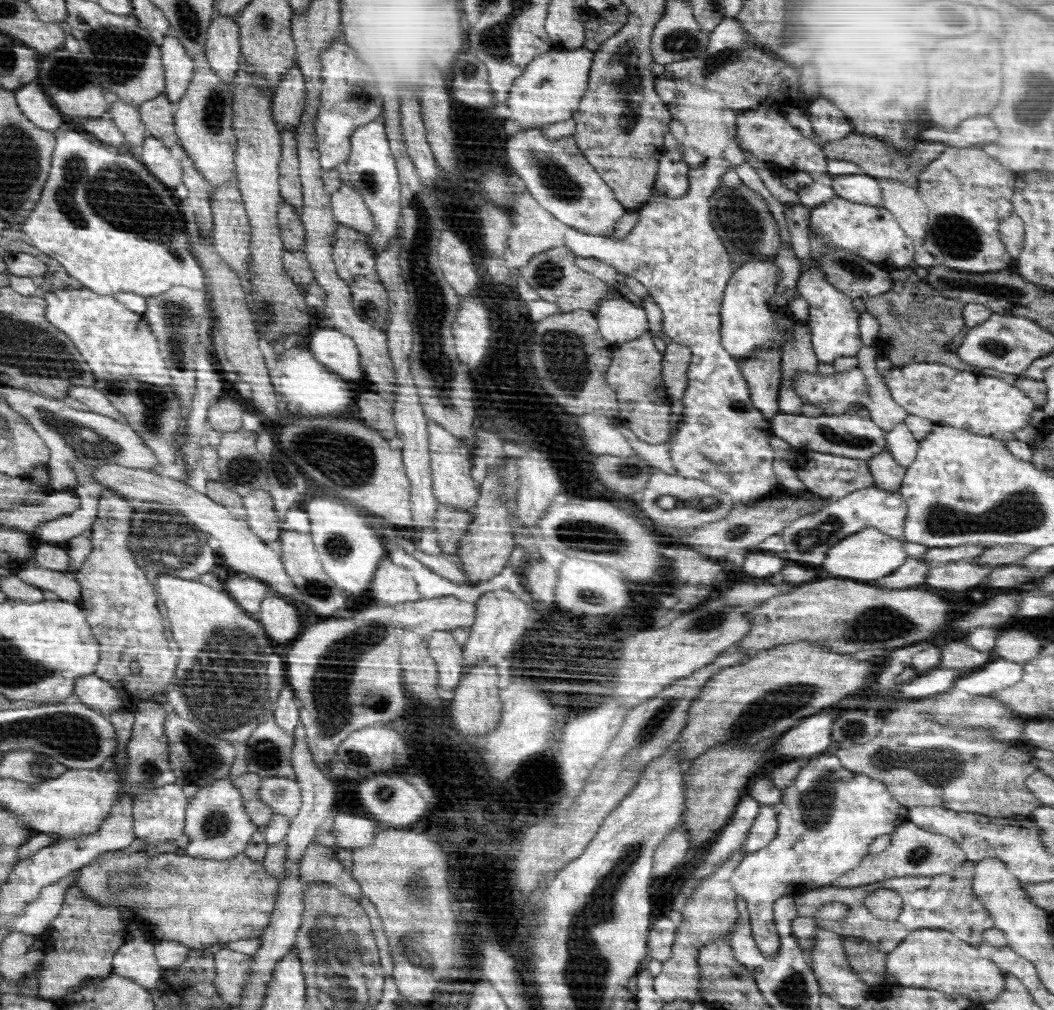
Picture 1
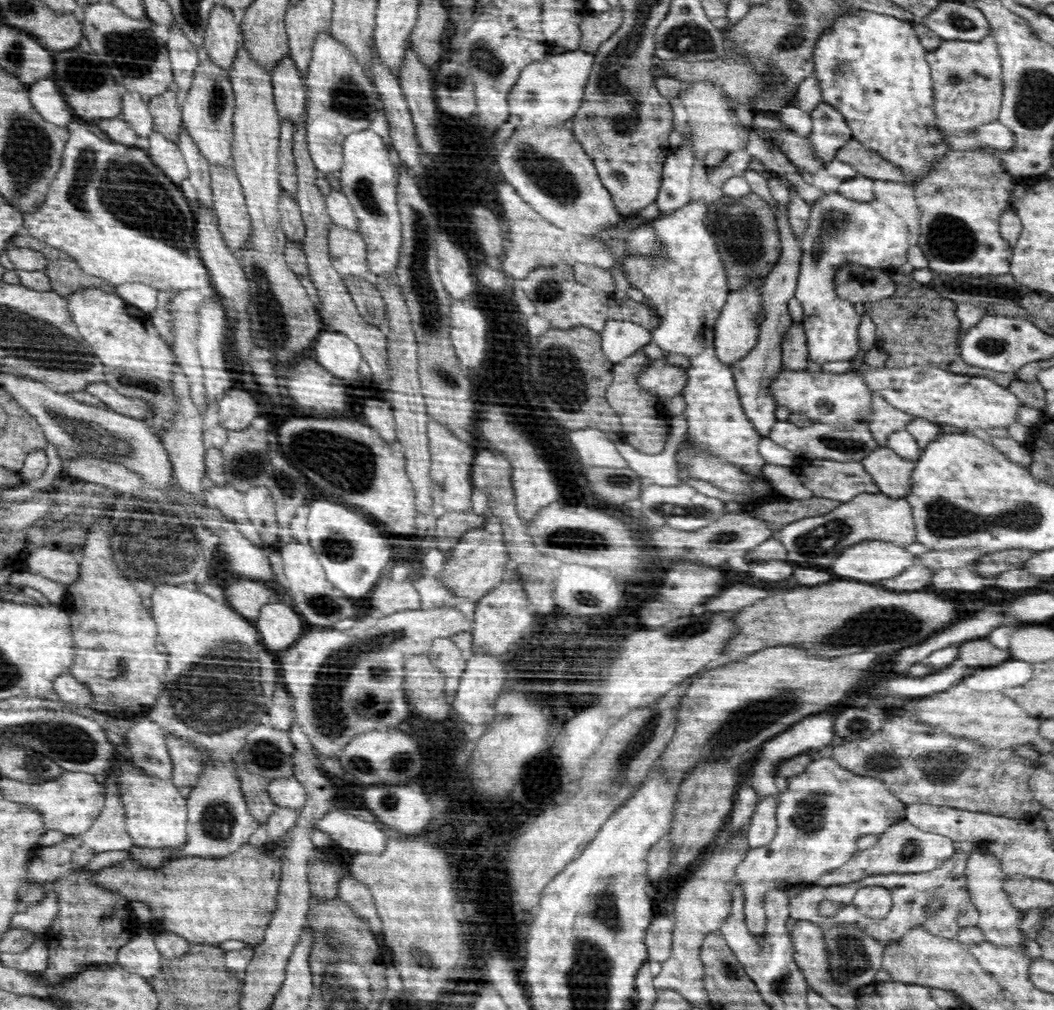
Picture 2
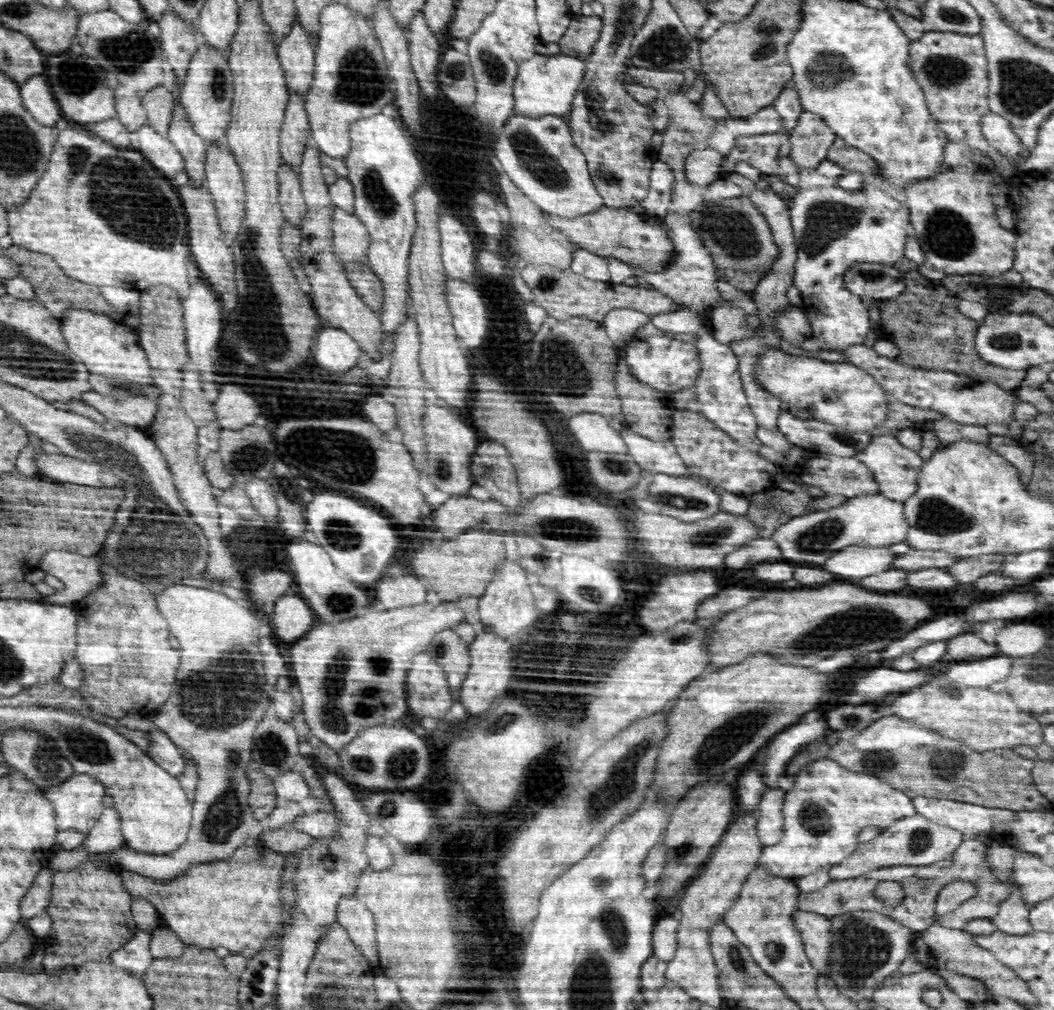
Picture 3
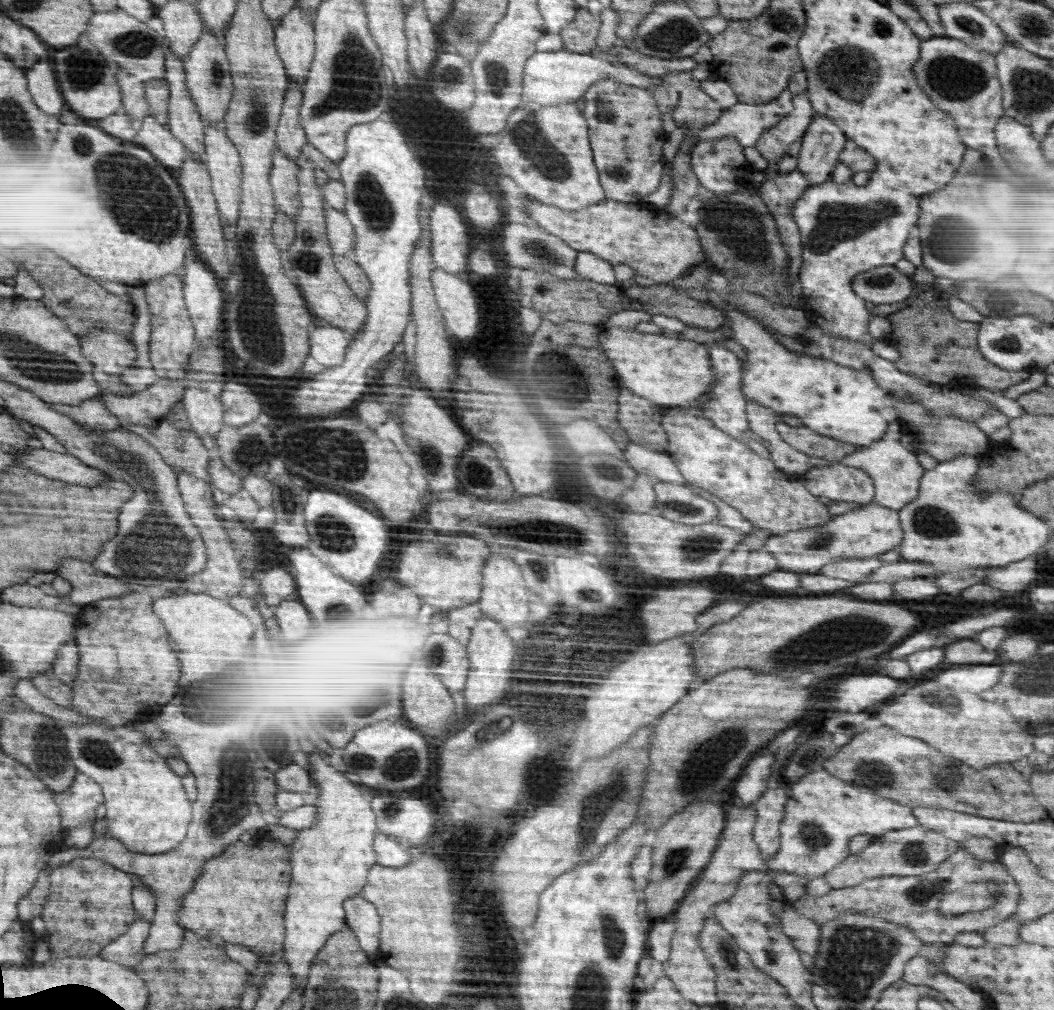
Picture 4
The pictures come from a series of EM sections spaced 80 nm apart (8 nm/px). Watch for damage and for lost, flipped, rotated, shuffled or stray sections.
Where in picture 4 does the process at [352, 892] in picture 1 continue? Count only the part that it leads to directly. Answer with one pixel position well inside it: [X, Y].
[361, 917]

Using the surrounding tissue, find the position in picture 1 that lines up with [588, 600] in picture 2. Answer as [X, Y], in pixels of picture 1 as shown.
[591, 598]

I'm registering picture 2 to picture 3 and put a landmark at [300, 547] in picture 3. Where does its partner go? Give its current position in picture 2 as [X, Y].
[295, 555]

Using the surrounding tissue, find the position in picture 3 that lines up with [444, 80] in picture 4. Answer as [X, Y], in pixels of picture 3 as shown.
[444, 76]

